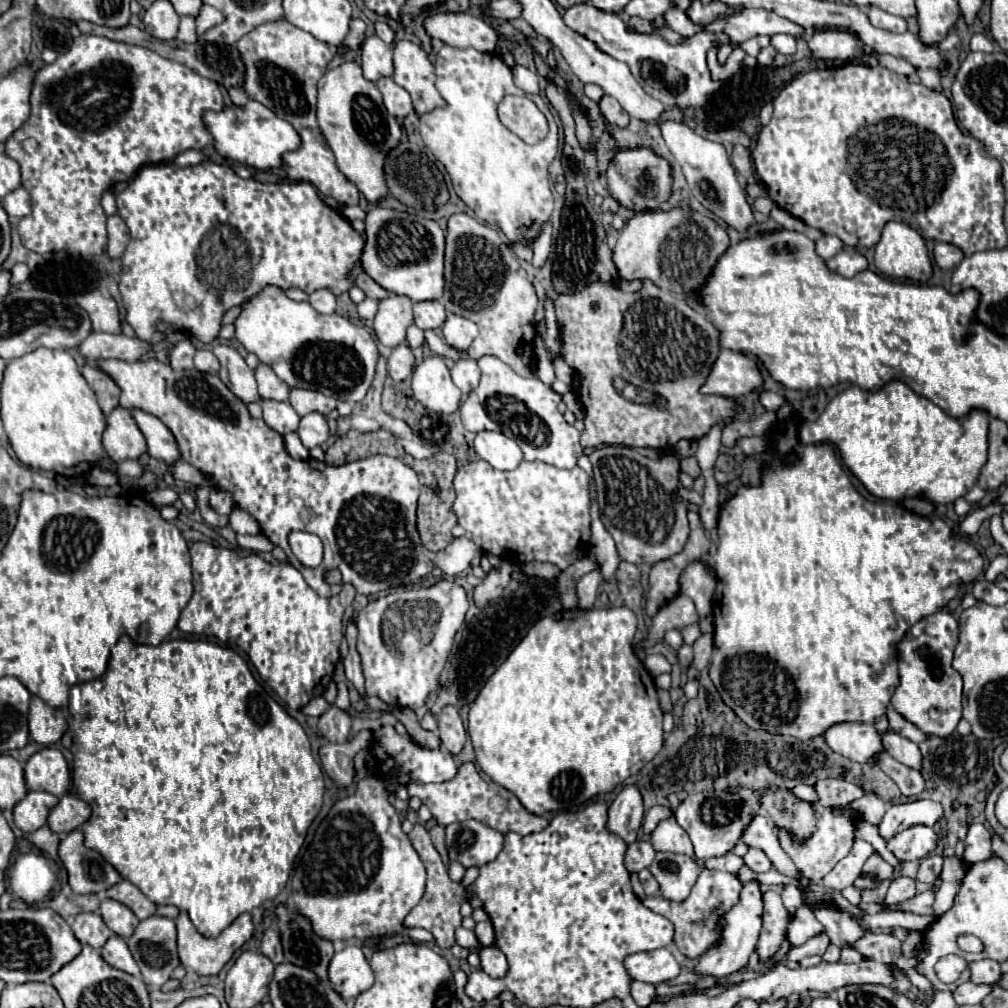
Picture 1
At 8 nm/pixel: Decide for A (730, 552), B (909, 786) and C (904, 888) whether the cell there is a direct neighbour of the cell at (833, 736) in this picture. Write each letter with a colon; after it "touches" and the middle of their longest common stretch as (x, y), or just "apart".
A: touches (846, 721)
B: touches (878, 755)
C: apart

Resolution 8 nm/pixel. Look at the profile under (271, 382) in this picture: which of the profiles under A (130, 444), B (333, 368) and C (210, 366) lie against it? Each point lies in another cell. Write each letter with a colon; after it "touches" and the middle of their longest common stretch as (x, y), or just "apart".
A: apart
B: touches (275, 373)
C: apart

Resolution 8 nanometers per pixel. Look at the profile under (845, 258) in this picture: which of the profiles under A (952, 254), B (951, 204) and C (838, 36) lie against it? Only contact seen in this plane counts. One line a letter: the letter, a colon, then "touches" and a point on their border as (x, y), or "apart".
A: apart
B: touches (851, 247)
C: apart

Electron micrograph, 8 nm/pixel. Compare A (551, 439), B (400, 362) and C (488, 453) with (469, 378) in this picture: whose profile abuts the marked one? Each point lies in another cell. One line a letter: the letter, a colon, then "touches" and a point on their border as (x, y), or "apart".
A: touches (478, 381)
B: apart
C: apart

